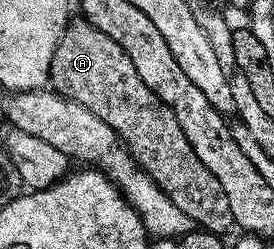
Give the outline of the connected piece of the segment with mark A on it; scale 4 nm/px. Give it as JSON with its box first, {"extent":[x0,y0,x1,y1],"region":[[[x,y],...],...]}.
{"extent":[50,17,233,233],"region":[[[83,17],[73,18],[52,54],[50,87],[57,95],[63,95],[65,99],[72,99],[78,105],[90,109],[94,117],[102,117],[106,125],[114,128],[129,153],[135,157],[138,166],[163,189],[166,197],[174,201],[174,205],[178,205],[178,209],[182,209],[182,213],[186,213],[186,217],[192,219],[197,228],[213,233],[233,230],[230,201],[226,201],[226,193],[222,193],[222,185],[218,185],[218,177],[214,177],[214,173],[210,173],[210,169],[206,169],[206,165],[198,161],[198,153],[194,153],[190,141],[186,141],[186,133],[182,133],[182,125],[178,125],[178,117],[174,117],[172,110],[145,85],[142,77],[138,77],[138,69],[134,69],[134,61],[126,57],[126,49],[122,49],[118,41],[106,37],[102,29],[90,25]]]}

